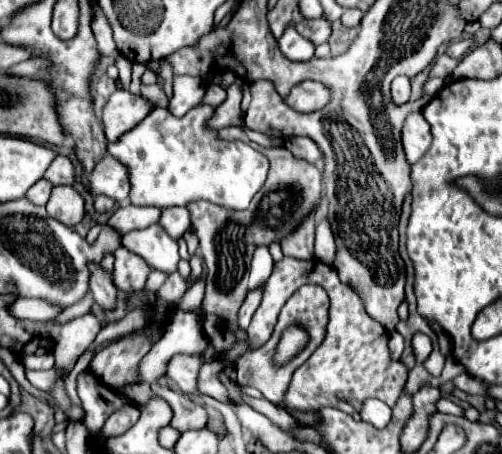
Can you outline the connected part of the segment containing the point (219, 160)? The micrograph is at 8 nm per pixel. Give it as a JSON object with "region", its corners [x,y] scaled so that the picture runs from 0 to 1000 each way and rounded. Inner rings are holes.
{"region":[[[400,233],[384,238],[365,260],[349,260],[333,238],[305,238],[281,273],[261,282],[261,291],[249,291],[233,313],[213,313],[213,335],[257,374],[257,436],[265,454],[369,454],[384,441],[416,441],[460,463],[488,463],[496,454],[532,392],[536,352],[488,313],[436,308],[432,291],[408,278],[424,242],[424,233]]]}

